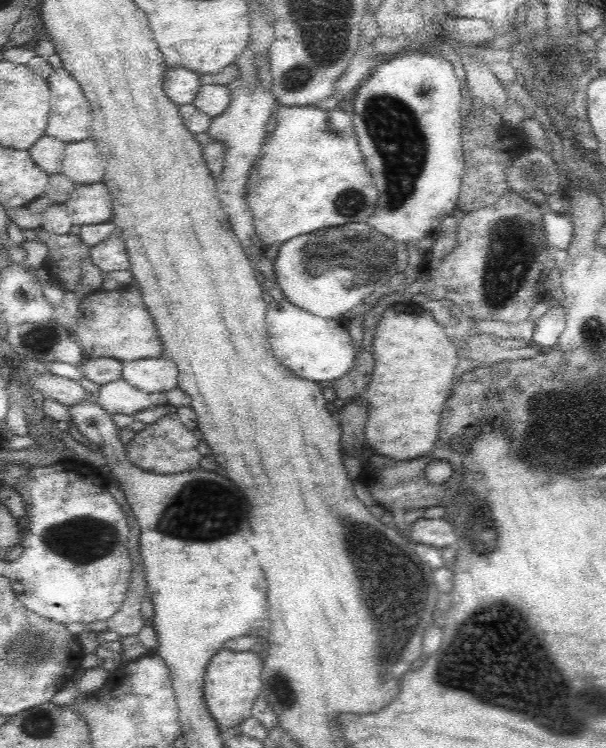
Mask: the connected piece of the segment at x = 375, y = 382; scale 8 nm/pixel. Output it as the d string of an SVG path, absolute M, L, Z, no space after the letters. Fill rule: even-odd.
M395 303L394 306L387 306L382 319L378 321L372 354L374 354L376 366L364 392L364 398L368 400L368 406L370 406L368 420L364 426L368 444L376 452L386 454L387 458L396 461L412 460L412 458L428 454L438 440L444 402L448 400L450 388L454 384L454 370L458 366L458 350L454 342L448 338L446 330L434 320L434 316L428 309L418 314L408 314L398 310Z

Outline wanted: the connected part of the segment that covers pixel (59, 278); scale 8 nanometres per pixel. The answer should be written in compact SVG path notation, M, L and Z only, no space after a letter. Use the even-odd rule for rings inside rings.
M41 226L35 229L37 240L48 247L48 258L44 262L48 268L50 279L53 280L62 290L75 292L78 284L80 284L80 274L82 274L82 264L89 257L90 247L82 241L80 235L54 234L46 231Z

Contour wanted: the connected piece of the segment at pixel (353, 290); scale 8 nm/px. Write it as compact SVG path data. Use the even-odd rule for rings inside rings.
M368 223L348 224L348 226L334 226L328 230L316 230L316 234L301 234L283 242L279 253L274 260L277 283L286 299L294 306L320 316L320 318L336 318L344 316L344 312L352 310L362 303L368 294L372 294L397 274L398 256L396 255L397 242L378 232Z

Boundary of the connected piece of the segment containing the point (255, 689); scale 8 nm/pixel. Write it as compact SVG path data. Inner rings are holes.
M226 648L220 649L206 667L203 693L212 718L216 721L219 731L236 727L251 716L256 697L261 694L263 661L258 657L260 649L248 652L236 652Z

